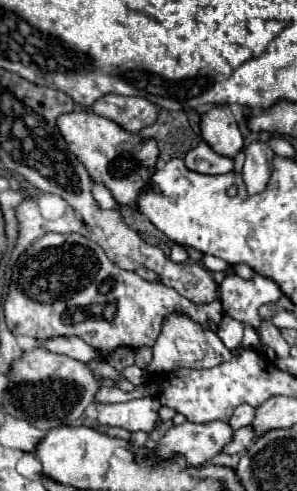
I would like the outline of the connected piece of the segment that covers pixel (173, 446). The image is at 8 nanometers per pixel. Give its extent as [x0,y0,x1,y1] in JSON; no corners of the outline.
[157,421,233,465]

